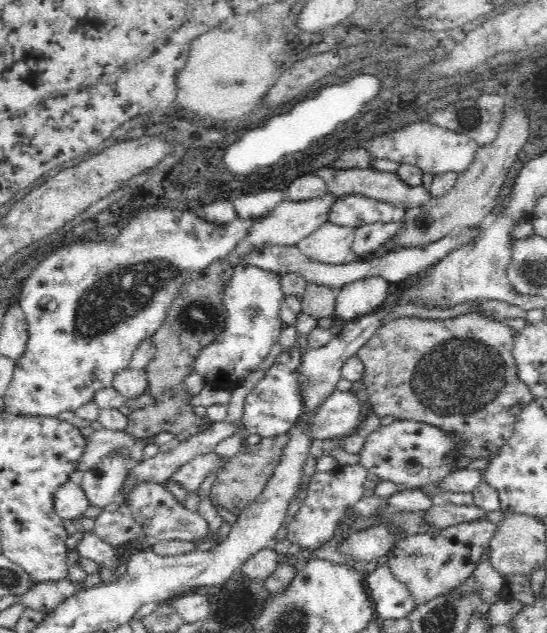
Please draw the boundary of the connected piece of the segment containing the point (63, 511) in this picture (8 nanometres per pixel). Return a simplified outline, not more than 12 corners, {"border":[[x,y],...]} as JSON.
{"border":[[71,480],[54,492],[62,521],[81,519],[90,503]]}

